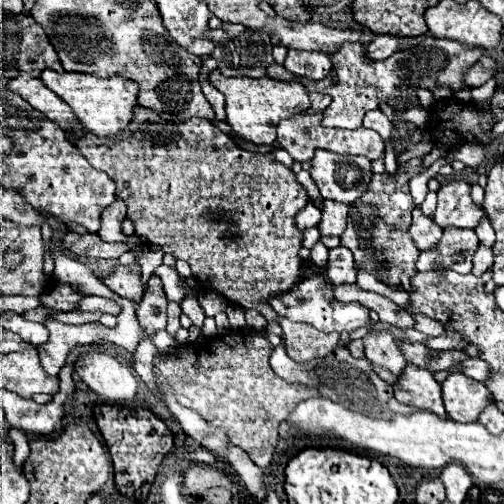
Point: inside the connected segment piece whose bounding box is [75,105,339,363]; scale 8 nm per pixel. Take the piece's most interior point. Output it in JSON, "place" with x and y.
{"place":[230,214]}

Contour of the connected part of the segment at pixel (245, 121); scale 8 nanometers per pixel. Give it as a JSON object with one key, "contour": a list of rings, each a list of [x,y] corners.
{"contour":[[[219,69],[211,71],[209,79],[225,95],[227,123],[231,125],[231,129],[239,137],[255,145],[271,145],[275,141],[277,123],[291,115],[303,113],[311,105],[307,89],[297,81],[275,81],[271,77],[225,77]]]}

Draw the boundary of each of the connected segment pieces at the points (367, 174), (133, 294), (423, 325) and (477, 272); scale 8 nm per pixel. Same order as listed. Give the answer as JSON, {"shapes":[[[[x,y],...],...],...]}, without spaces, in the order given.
{"shapes":[[[[317,151],[311,165],[311,177],[317,183],[321,197],[347,205],[367,191],[373,177],[371,161],[363,155]]],[[[121,267],[115,269],[111,277],[107,277],[103,281],[111,291],[115,291],[121,297],[131,299],[133,303],[137,303],[143,297],[143,285],[141,285],[141,277],[137,273],[129,273],[129,269]]],[[[417,313],[417,325],[415,325],[415,329],[421,331],[421,333],[425,333],[425,335],[429,335],[429,337],[441,335],[445,331],[445,327],[443,327],[441,321],[431,319],[427,315],[421,315],[421,313]]],[[[479,245],[477,251],[475,251],[475,255],[473,255],[473,271],[471,273],[475,277],[481,277],[485,271],[491,269],[491,265],[493,265],[493,253],[491,253],[491,249],[485,247],[485,245]]]]}

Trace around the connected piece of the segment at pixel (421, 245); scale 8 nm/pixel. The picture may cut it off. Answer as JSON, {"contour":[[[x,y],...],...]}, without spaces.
{"contour":[[[417,207],[413,209],[413,223],[409,229],[411,229],[411,237],[420,251],[435,247],[437,241],[441,239],[441,227],[433,219],[423,215],[423,211]]]}

